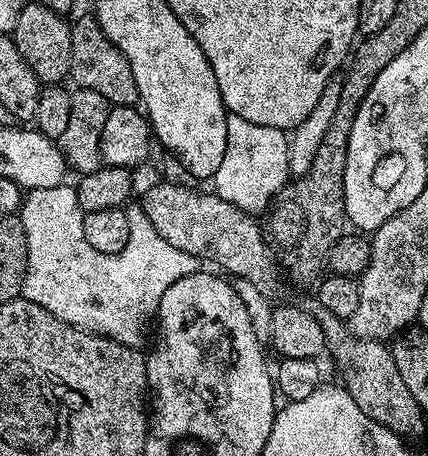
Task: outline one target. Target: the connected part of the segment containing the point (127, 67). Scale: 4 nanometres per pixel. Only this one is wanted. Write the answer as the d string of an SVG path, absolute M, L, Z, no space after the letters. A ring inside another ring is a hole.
M96 17L72 19L71 32L71 68L69 78L74 87L91 92L99 92L110 107L137 106L139 88L135 84L135 72L131 72L131 64L127 64L127 56L107 40L103 28L99 28Z

